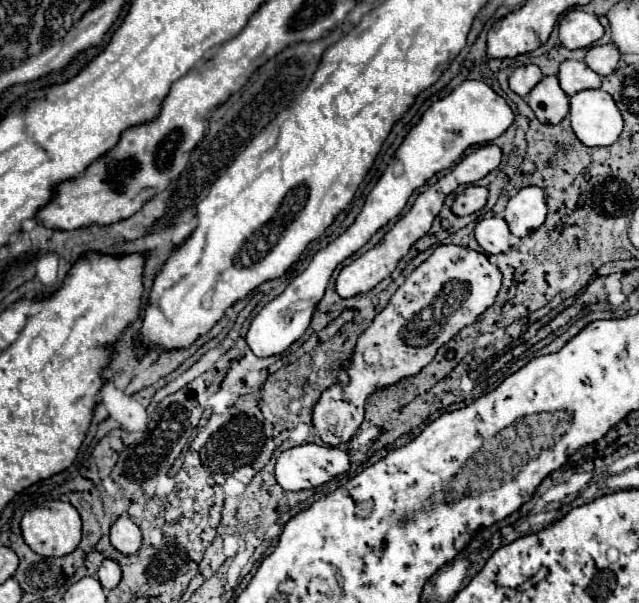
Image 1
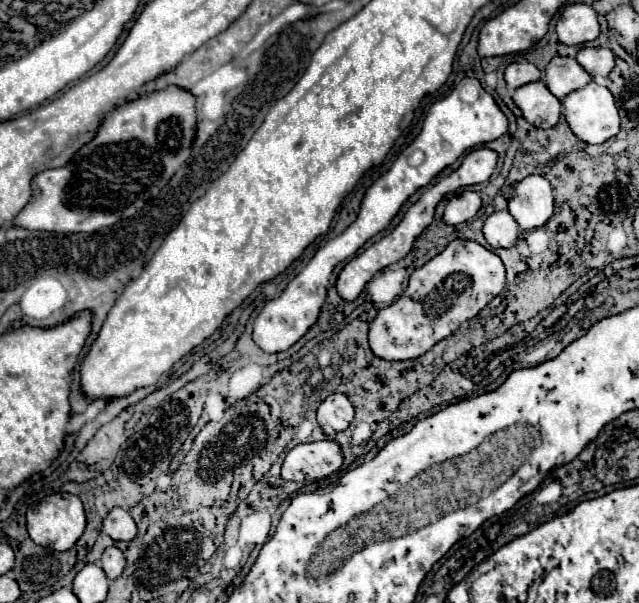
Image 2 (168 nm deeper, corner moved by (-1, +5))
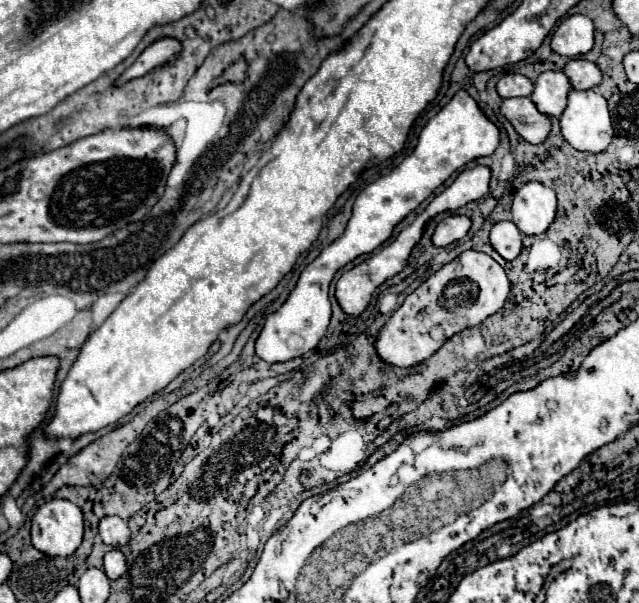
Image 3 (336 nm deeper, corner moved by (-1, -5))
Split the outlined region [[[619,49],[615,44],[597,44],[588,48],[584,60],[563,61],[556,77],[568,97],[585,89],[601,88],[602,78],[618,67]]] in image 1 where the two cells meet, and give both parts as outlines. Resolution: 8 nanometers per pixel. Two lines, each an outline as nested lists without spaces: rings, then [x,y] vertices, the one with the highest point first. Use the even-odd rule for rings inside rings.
[[[614,43],[597,44],[588,48],[584,62],[603,78],[617,69],[619,56],[619,49]]]
[[[584,60],[563,61],[556,74],[559,85],[568,97],[572,97],[585,89],[601,88],[601,76],[590,69]]]

